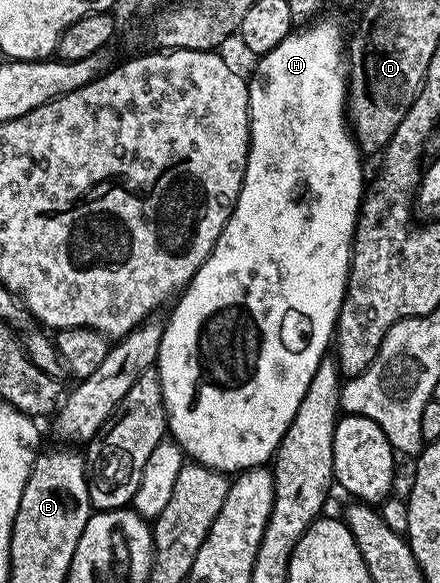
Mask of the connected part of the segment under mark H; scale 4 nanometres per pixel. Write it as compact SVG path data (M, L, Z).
M325 17L317 18L315 21L300 25L293 30L291 35L285 37L279 45L274 45L274 49L270 49L270 53L259 56L255 60L256 68L253 69L252 75L248 79L248 112L250 113L250 149L248 150L248 160L246 161L246 173L242 181L242 189L238 193L238 201L234 205L234 209L230 213L230 217L226 221L226 225L222 229L222 233L218 237L218 241L214 245L214 249L210 253L210 257L206 257L204 264L198 269L198 273L194 273L194 277L184 288L182 294L175 300L176 308L172 311L172 316L166 319L164 323L164 332L162 333L162 345L160 352L156 358L155 370L160 373L160 384L162 385L162 397L164 398L164 411L168 415L167 434L181 447L185 456L189 460L201 463L204 467L212 467L215 471L223 471L225 473L239 473L248 471L252 467L263 467L275 456L277 449L280 447L282 437L286 433L286 429L290 429L291 422L294 421L295 414L298 413L298 407L302 404L303 398L306 397L306 391L310 386L311 378L314 377L315 370L318 369L319 362L329 354L330 344L334 339L336 329L336 318L340 312L340 306L344 300L344 290L348 284L348 266L352 260L352 238L356 236L356 218L360 216L360 204L366 194L366 179L364 183L364 163L360 147L356 144L356 137L350 130L350 124L346 114L346 104L348 101L348 80L346 78L346 34L340 28L340 23L336 19L324 19Z

